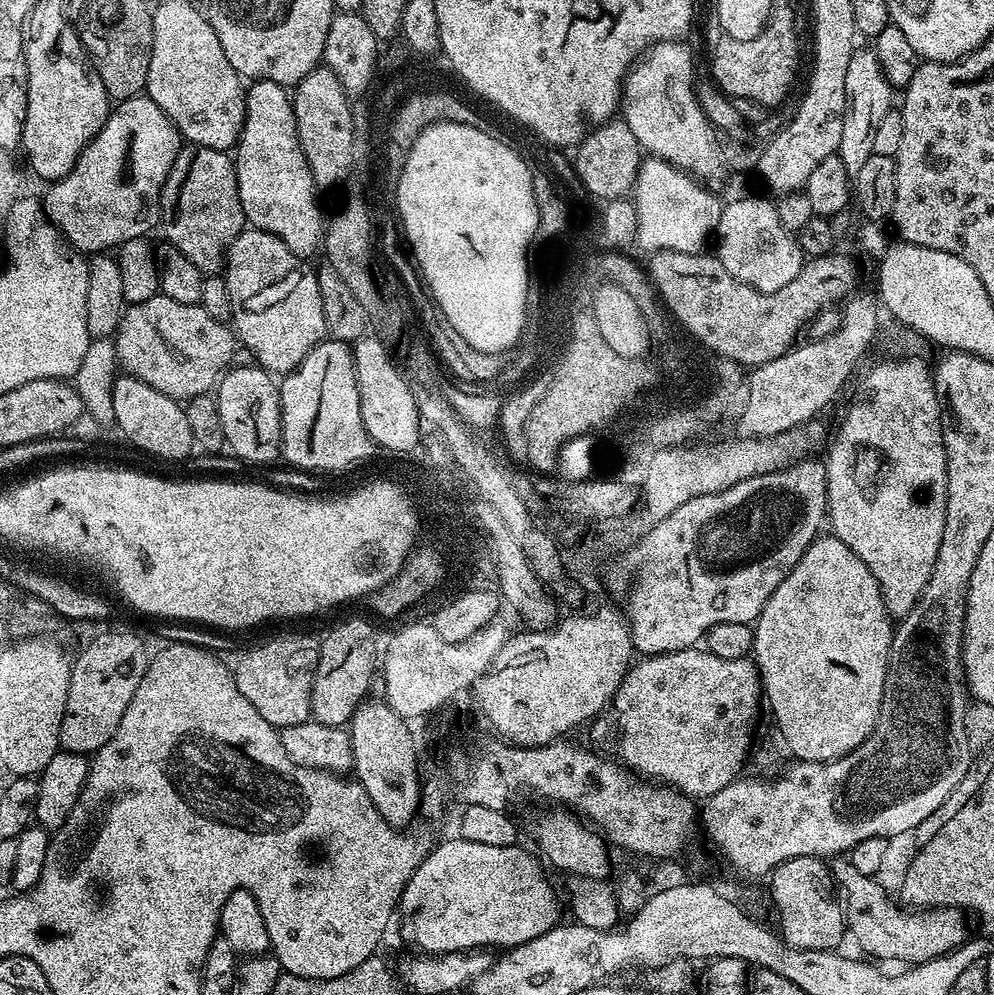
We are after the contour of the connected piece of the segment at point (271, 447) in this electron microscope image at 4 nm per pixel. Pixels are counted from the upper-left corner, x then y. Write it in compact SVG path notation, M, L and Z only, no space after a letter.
M232 366L227 369L221 375L218 381L218 387L214 392L214 399L216 405L218 406L218 414L222 418L222 434L224 435L224 442L227 451L232 451L234 455L240 460L245 460L248 464L268 464L271 462L275 456L279 457L281 455L280 450L280 389L278 387L277 381L273 379L269 373L265 372L263 368L259 366Z

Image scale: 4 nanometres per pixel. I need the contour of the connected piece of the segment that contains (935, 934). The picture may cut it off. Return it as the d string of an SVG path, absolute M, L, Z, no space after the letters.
M833 859L830 876L838 889L847 931L860 943L861 950L869 952L868 956L877 961L896 959L905 960L904 964L908 966L922 964L948 954L969 939L970 932L964 921L966 916L963 911L909 910L888 897L888 892L879 884L879 879L863 876L858 870L854 870L851 859Z

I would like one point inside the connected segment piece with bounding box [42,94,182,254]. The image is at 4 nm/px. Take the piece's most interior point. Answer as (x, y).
(102, 202)

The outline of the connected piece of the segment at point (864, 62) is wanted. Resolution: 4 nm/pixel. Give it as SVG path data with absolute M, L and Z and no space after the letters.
M853 47L850 62L846 66L848 106L842 122L842 138L838 153L842 158L842 166L846 166L849 177L856 177L858 170L862 170L866 158L874 155L874 130L878 130L878 122L882 122L882 118L886 118L886 114L893 111L892 95L894 95L894 89L884 77L884 71L876 57L875 47Z

